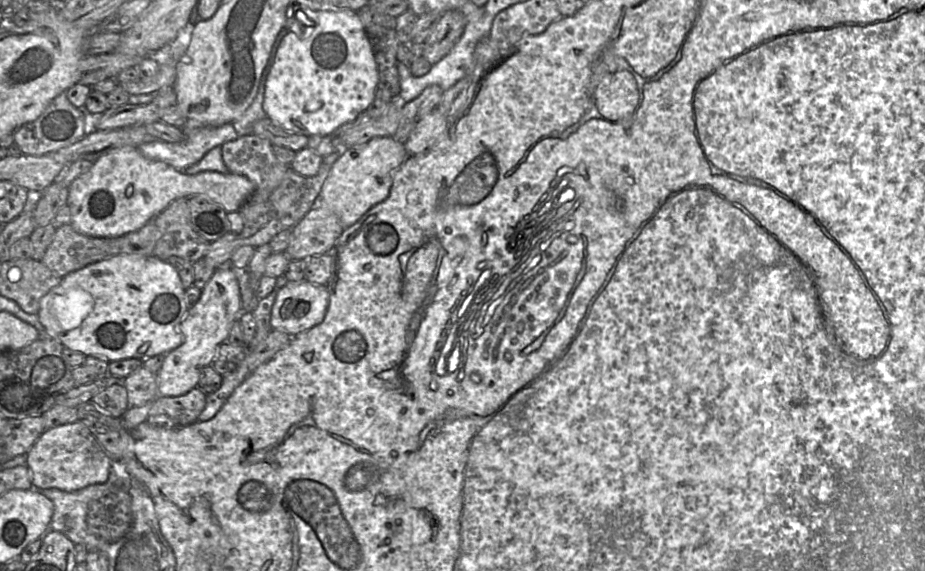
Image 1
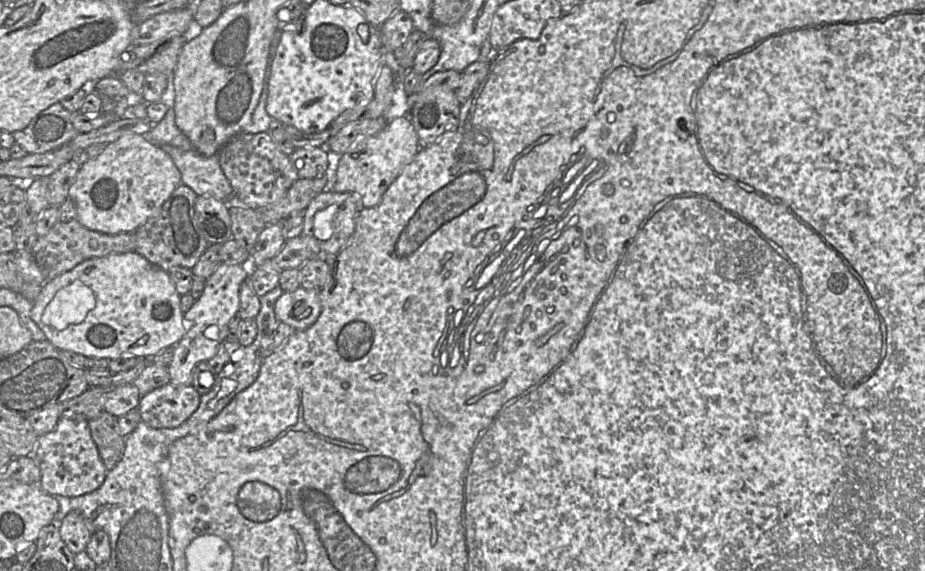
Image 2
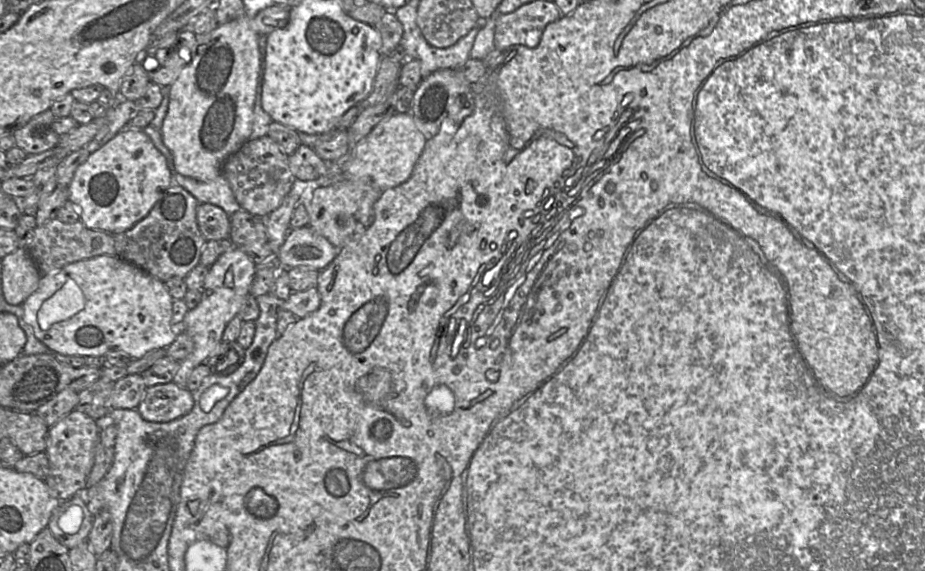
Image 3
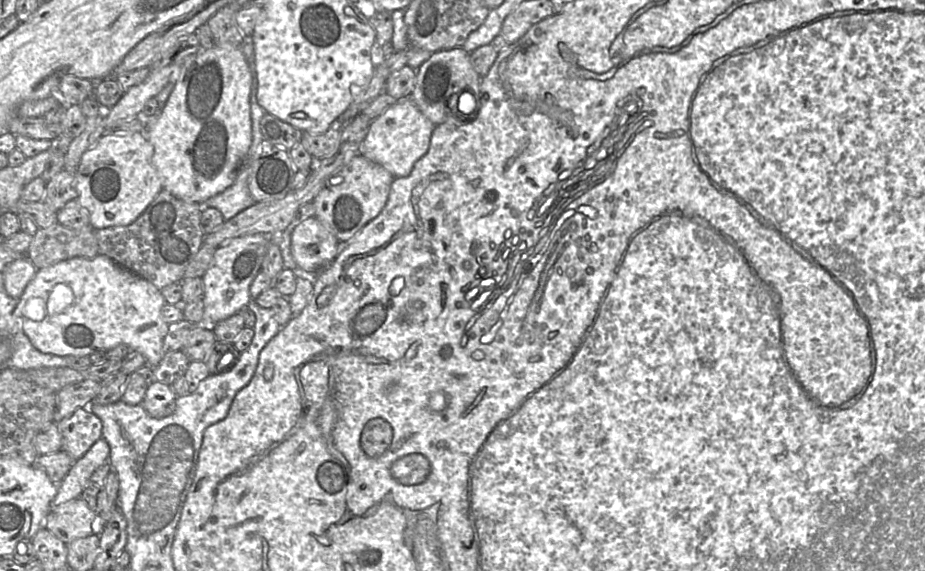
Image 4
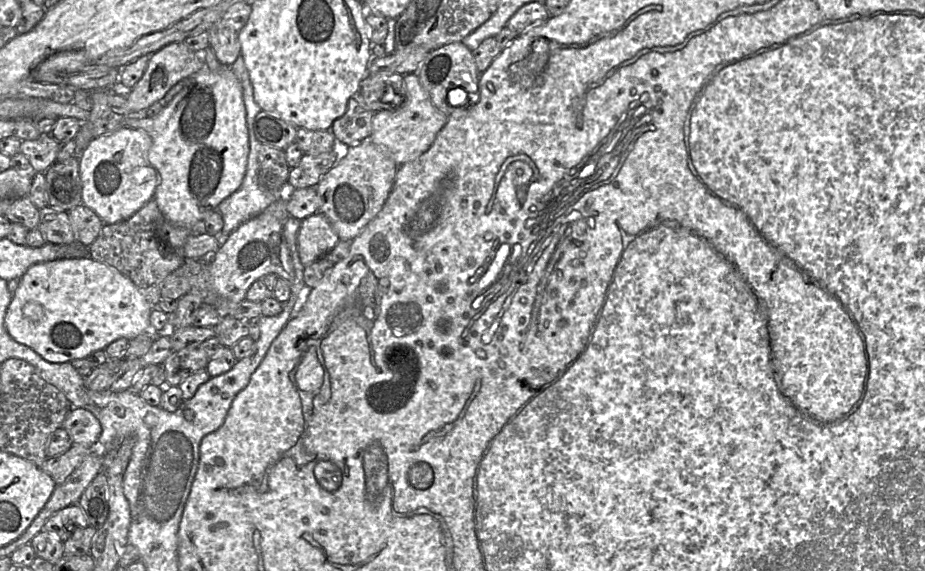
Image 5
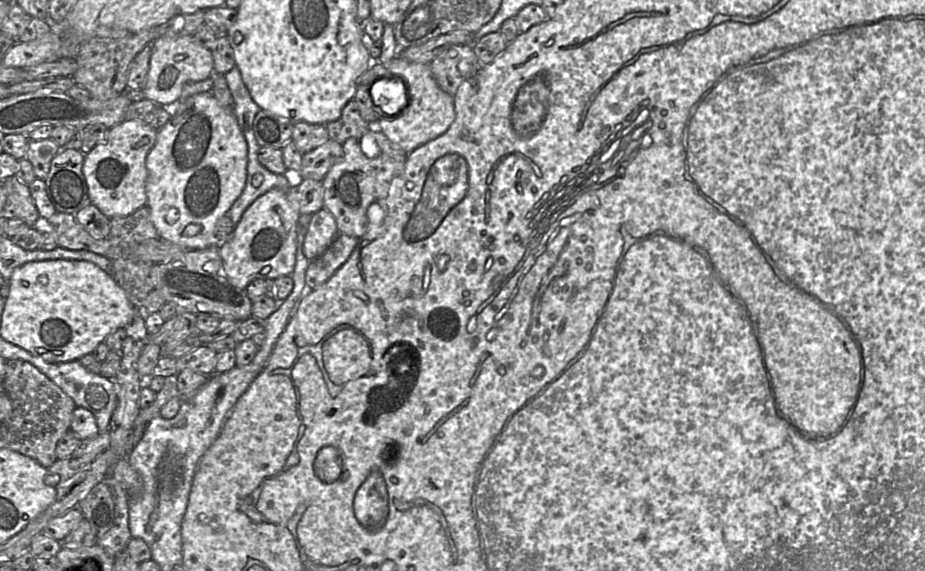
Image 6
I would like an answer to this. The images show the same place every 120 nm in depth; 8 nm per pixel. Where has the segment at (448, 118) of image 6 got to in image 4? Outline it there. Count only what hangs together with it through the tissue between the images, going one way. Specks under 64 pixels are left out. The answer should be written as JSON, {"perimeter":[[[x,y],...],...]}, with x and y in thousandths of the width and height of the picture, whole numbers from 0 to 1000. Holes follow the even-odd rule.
{"perimeter":[[[444,172],[429,175],[401,214],[389,268],[418,296],[427,312],[439,310],[449,285],[462,268],[469,224],[470,219],[456,200]]]}

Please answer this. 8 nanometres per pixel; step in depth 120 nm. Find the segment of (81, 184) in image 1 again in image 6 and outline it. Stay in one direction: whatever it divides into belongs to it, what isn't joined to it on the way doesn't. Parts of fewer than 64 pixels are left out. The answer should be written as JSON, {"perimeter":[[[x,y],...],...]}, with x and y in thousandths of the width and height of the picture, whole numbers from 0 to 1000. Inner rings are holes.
{"perimeter":[[[134,208],[118,224],[114,240],[92,271],[89,299],[97,354],[117,382],[138,378],[159,357],[158,273],[169,249],[170,231],[152,210]]]}

